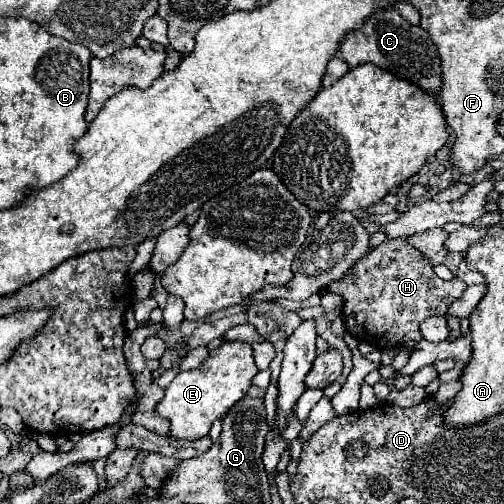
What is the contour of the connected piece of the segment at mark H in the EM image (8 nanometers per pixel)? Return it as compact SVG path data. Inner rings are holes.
M396 239L396 241L384 241L380 243L370 255L366 255L362 261L356 263L356 275L352 279L340 279L330 285L332 293L340 293L344 297L344 323L346 331L354 335L358 341L368 341L376 349L390 349L390 347L402 347L406 341L422 341L420 335L420 323L426 317L432 315L444 315L448 305L456 301L464 293L466 285L460 279L444 281L436 277L432 271L430 261L414 247L408 245L406 239Z

